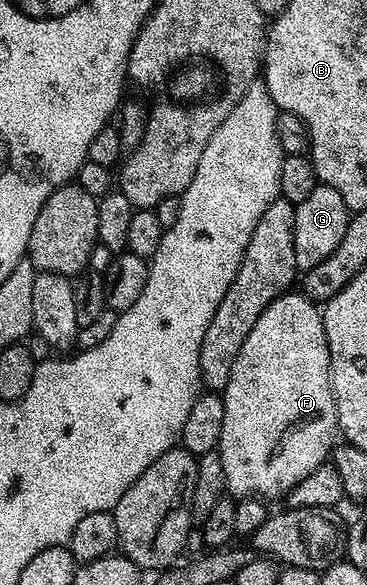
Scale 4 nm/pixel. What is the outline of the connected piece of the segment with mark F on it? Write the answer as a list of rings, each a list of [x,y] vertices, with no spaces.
[[[297,290],[275,298],[275,302],[259,314],[255,330],[247,334],[235,358],[235,366],[231,368],[231,378],[223,390],[223,399],[225,413],[219,455],[223,462],[226,489],[234,497],[284,497],[293,491],[296,484],[303,482],[307,474],[326,463],[334,451],[333,439],[338,439],[339,429],[333,383],[329,381],[329,347],[322,309]]]

